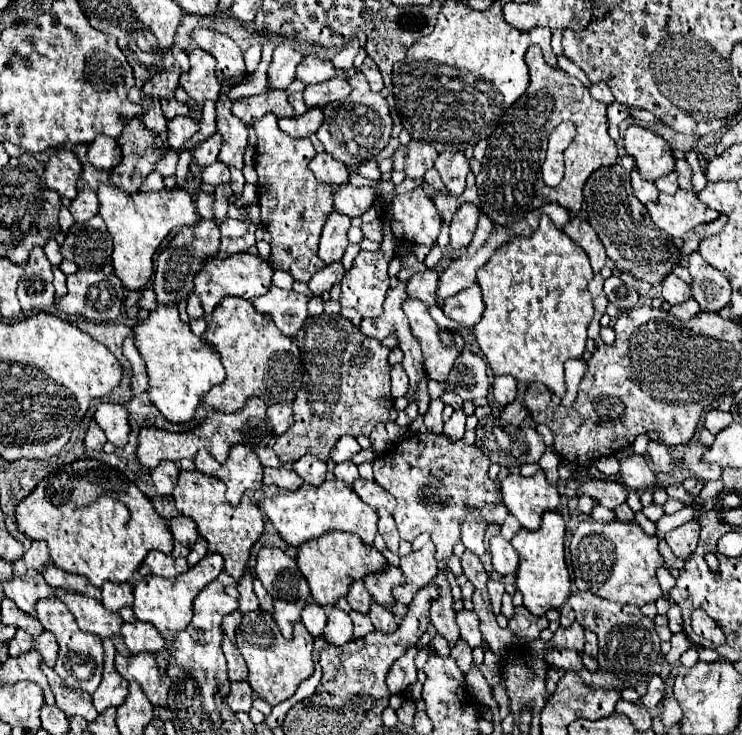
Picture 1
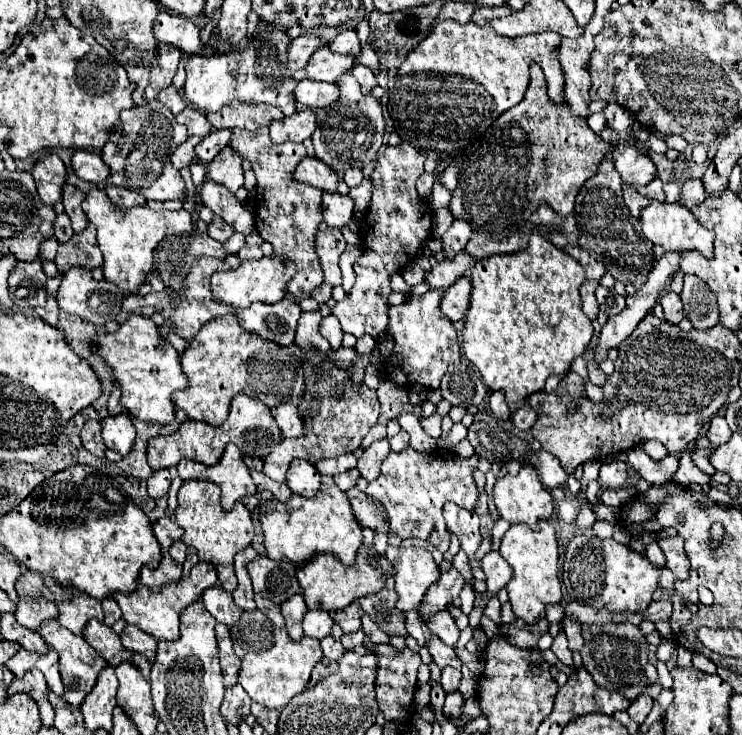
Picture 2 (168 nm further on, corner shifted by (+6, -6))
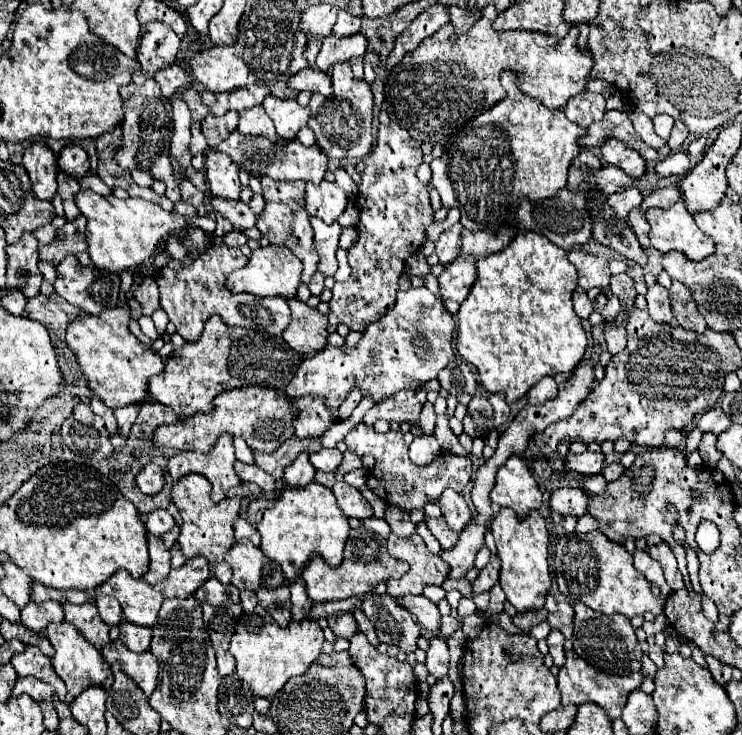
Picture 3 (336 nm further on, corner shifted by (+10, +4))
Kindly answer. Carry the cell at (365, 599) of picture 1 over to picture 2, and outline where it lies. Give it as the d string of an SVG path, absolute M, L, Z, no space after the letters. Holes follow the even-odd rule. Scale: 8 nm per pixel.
M351 603L349 607L335 611L333 621L341 627L343 633L355 633L361 629L361 615L359 615L359 605Z

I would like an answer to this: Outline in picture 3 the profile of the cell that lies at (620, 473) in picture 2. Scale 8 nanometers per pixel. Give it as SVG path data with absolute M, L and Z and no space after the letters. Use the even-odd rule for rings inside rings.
M581 453L581 455L567 455L567 467L581 475L599 475L605 469L605 455L599 453Z

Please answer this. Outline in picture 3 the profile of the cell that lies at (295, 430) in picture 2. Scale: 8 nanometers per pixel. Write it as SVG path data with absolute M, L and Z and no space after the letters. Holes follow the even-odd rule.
M299 397L291 399L291 407L299 411L293 419L297 437L321 437L333 425L333 413L325 409L319 397Z

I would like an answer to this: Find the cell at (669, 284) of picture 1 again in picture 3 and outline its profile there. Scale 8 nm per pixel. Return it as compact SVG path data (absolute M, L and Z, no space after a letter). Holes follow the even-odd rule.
M659 283L649 285L645 299L647 299L647 309L649 309L653 321L669 323L673 319L673 311L671 311L671 305L669 305L669 289L665 289Z

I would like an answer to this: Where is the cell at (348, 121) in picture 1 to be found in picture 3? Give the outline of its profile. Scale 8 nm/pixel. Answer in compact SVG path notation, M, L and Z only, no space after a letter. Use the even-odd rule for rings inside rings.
M337 63L331 69L331 81L333 81L333 95L321 97L313 95L309 101L311 117L309 127L315 133L317 147L329 157L329 159L351 159L351 157L365 157L371 153L373 133L373 93L371 85L367 81L353 79L349 63Z

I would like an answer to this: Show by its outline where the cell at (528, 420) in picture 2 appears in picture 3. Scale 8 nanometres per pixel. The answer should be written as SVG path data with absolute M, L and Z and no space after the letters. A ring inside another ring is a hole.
M545 377L527 393L527 405L543 405L555 395L557 395L557 381L553 377Z

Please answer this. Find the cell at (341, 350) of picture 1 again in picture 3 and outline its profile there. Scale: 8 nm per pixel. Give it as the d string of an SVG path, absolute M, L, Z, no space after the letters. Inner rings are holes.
M291 437L289 441L285 441L279 449L275 449L273 453L257 453L255 455L255 463L267 471L273 479L281 479L283 477L283 469L287 465L293 463L293 459L299 455L299 453L317 453L321 451L323 445L319 443L317 437L309 437L309 439L299 439L299 437Z

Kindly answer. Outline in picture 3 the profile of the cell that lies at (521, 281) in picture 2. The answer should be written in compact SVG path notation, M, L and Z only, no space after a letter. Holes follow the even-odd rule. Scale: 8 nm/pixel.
M533 231L519 233L501 253L477 261L477 279L461 303L457 313L455 349L479 371L479 383L489 393L505 393L505 401L513 403L543 377L559 371L573 371L587 351L587 333L573 309L571 295L577 287L577 269L569 265L567 253Z

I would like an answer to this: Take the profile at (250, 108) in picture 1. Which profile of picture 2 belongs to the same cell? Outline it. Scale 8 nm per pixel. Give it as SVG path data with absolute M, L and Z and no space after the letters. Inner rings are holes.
M233 101L217 113L207 113L209 123L215 129L247 129L257 131L273 121L273 107L265 103L239 103Z

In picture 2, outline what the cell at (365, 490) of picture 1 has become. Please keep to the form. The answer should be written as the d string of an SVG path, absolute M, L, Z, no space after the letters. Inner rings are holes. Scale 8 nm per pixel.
M357 487L345 491L345 495L351 503L353 517L357 519L357 523L361 527L369 527L369 529L379 531L379 533L389 533L389 527L387 527L387 521L383 519L381 507L373 499L369 499L369 495L361 493Z

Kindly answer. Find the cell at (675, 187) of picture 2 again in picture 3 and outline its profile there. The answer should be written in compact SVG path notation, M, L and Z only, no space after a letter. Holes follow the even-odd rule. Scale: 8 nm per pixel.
M639 207L634 208L628 216L630 225L639 239L639 243L642 247L649 247L649 232L650 225L648 224L645 215L641 212Z

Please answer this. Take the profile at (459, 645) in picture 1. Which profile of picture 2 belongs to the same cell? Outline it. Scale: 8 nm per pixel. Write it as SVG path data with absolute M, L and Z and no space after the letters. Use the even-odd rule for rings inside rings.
M445 667L443 673L441 673L441 687L443 687L443 691L445 691L445 693L457 691L459 679L461 679L461 671L457 671L457 669L453 669L453 667Z

